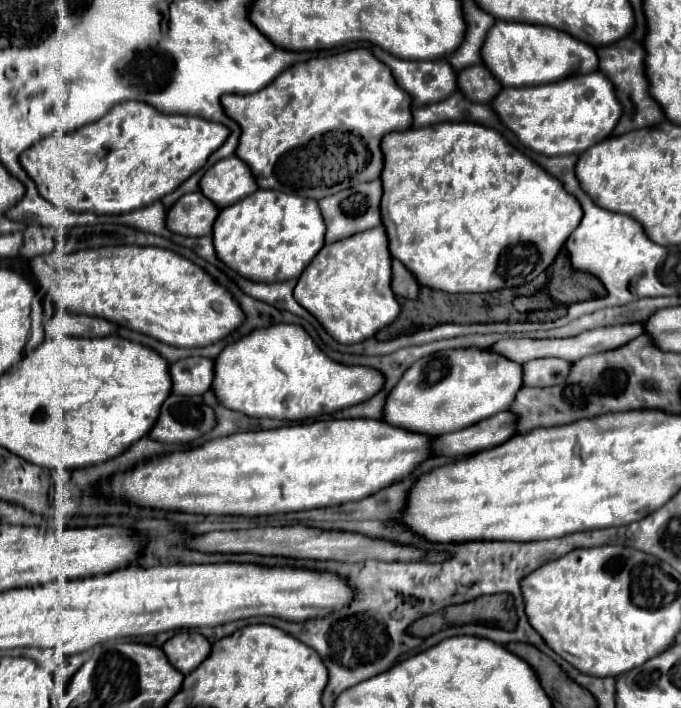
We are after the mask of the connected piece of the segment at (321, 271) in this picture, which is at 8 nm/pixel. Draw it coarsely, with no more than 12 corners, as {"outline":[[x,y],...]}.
{"outline":[[384,227],[324,245],[294,299],[342,345],[390,325]]}

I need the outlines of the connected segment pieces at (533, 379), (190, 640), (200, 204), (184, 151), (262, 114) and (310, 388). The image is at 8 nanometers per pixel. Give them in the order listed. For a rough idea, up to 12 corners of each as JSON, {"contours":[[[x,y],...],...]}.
{"contours":[[[534,359],[522,365],[524,387],[550,387],[568,377],[570,363]],[[182,631],[162,645],[188,675],[210,655],[204,635]],[[200,191],[182,195],[166,227],[184,237],[212,233],[216,205]],[[114,105],[18,157],[68,211],[130,213],[194,175],[222,123]],[[364,47],[222,97],[258,187],[380,177],[410,95]],[[300,325],[214,359],[220,405],[300,421],[358,405],[382,373],[326,357]]]}

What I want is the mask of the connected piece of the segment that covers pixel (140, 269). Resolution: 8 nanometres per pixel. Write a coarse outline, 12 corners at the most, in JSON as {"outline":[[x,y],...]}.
{"outline":[[168,249],[34,257],[60,309],[174,347],[244,321],[222,285]]}

